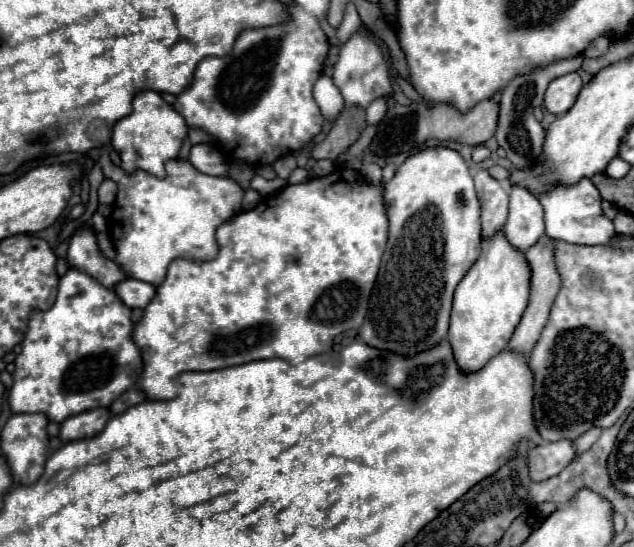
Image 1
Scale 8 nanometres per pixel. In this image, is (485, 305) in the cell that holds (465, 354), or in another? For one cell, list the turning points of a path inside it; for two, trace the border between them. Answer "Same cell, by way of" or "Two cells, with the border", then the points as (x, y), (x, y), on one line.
Same cell, by way of (467, 352)

